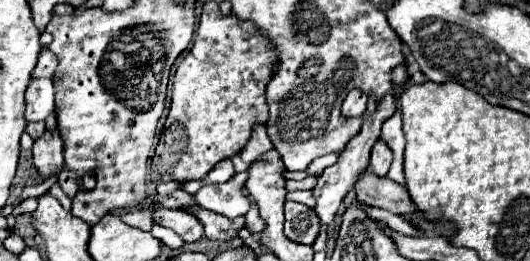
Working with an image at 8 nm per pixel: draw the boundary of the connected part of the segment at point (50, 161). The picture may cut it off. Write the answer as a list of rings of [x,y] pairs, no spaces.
[[[46,129],[44,135],[34,141],[34,149],[32,149],[34,163],[44,179],[48,179],[50,173],[60,173],[60,169],[64,167],[62,151],[64,151],[64,143],[58,129],[56,131]]]

